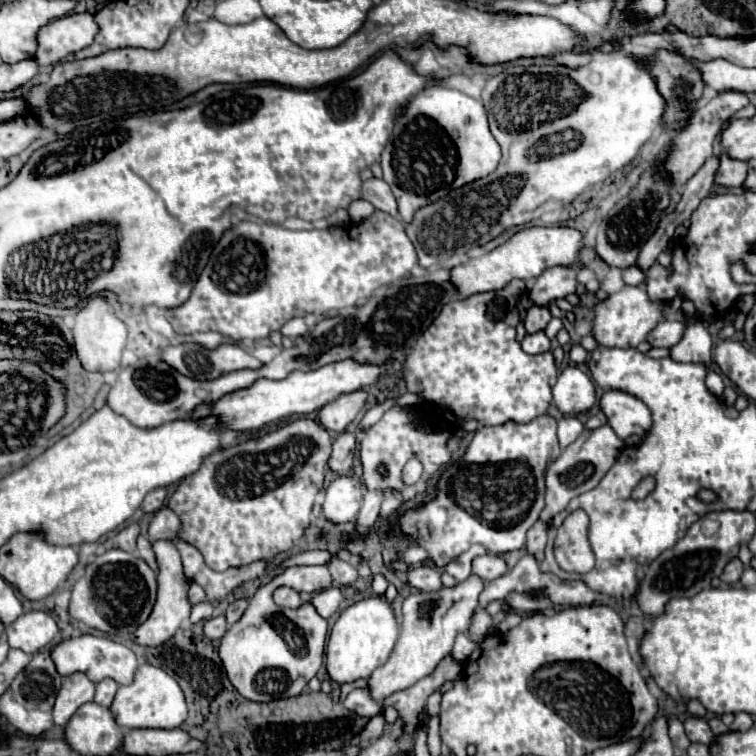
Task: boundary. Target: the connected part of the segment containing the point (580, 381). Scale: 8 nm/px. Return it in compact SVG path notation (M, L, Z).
M566 367L558 375L556 385L552 387L552 397L558 411L566 415L588 411L596 403L594 385L590 377L578 367Z

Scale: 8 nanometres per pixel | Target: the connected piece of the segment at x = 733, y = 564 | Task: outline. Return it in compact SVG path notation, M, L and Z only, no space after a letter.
M734 557L724 567L724 571L720 575L720 581L724 581L724 583L736 583L740 579L740 575L742 575L742 561L738 557Z

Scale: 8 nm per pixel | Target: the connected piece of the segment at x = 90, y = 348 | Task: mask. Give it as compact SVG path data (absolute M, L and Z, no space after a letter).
M94 295L88 299L84 307L78 309L76 313L76 325L74 325L74 347L80 357L80 363L88 371L110 371L120 367L120 355L126 345L126 335L128 329L124 321L120 321L112 313L112 305L108 303L106 297Z

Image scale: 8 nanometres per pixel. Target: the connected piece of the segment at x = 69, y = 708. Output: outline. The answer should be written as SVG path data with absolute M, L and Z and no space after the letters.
M72 673L62 679L62 689L56 697L54 705L54 723L64 727L70 717L82 707L84 703L90 703L94 699L94 683L88 681L84 673Z

